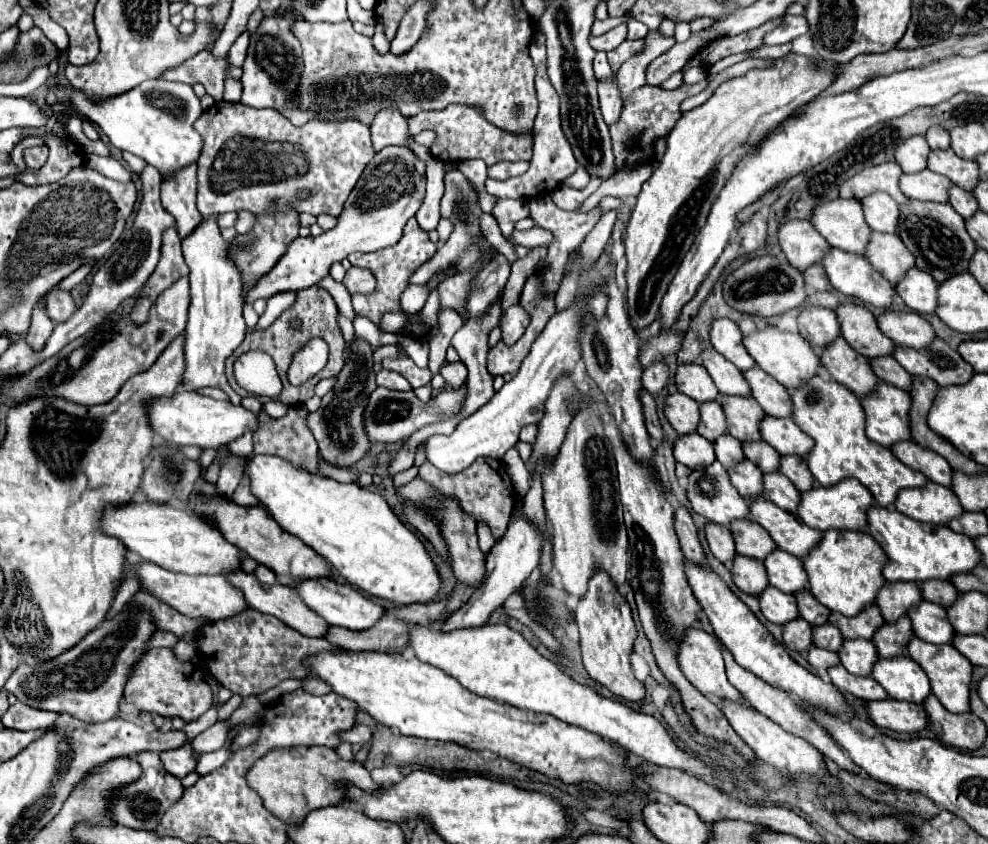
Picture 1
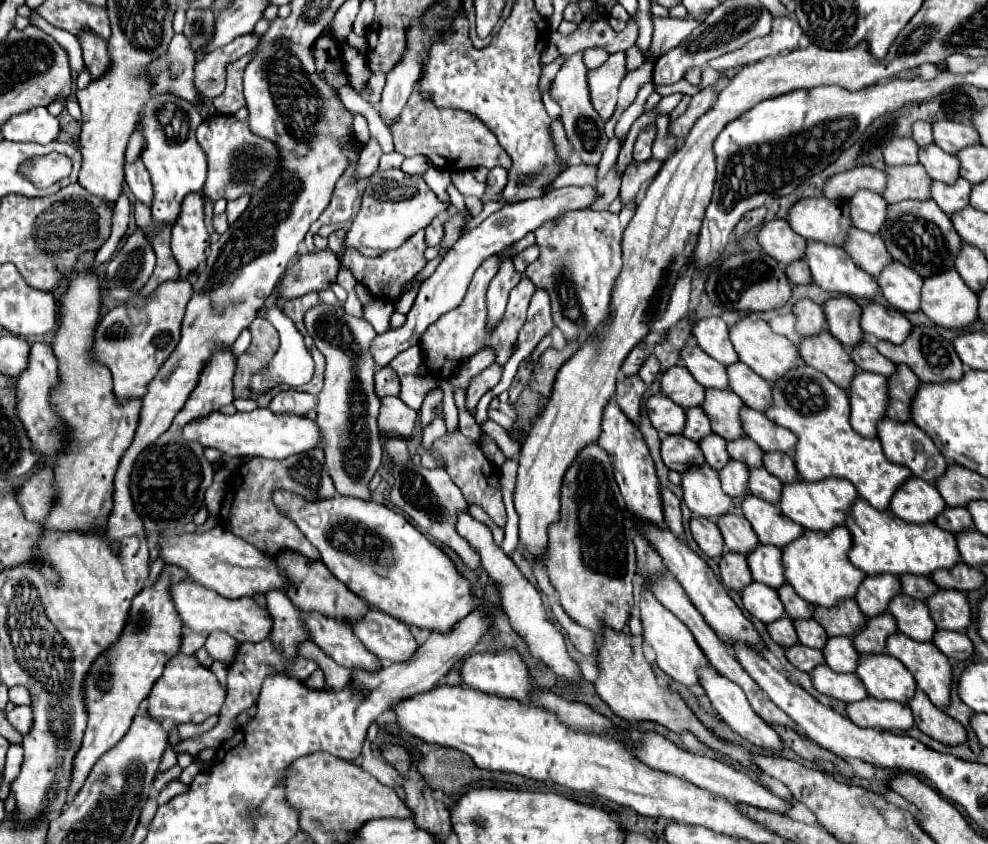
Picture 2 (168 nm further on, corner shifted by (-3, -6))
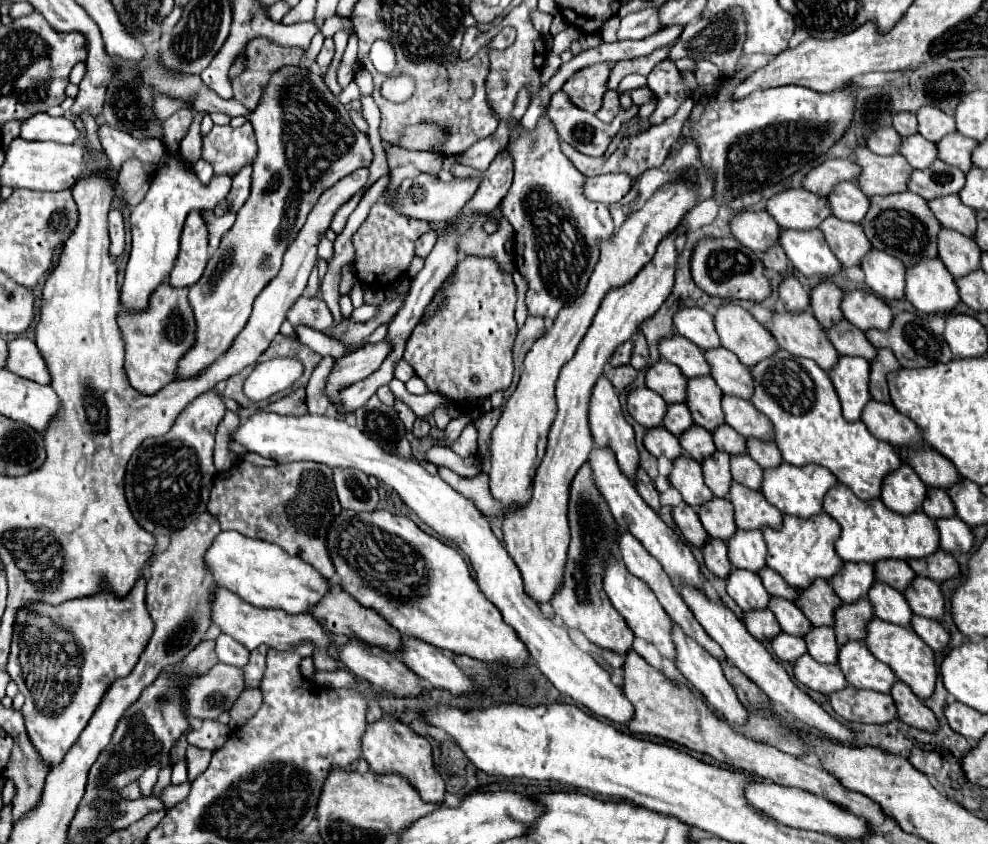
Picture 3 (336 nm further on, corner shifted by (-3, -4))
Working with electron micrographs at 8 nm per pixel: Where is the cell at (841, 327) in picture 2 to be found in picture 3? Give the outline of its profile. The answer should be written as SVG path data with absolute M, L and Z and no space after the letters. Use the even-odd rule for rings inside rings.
M834 282L818 284L812 290L810 298L812 298L812 312L824 330L830 330L834 324L844 320L844 314L840 308L844 292Z

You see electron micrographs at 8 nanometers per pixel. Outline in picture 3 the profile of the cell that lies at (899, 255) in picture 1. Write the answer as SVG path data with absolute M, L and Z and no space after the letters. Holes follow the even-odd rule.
M830 216L822 222L820 230L824 232L830 250L836 254L836 258L842 262L844 268L858 266L862 258L872 250L860 224L842 222Z

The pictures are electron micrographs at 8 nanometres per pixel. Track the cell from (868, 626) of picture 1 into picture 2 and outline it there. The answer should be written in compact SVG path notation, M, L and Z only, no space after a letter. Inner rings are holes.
M842 600L834 608L816 606L812 618L826 630L828 636L852 636L866 622L866 616L854 600Z

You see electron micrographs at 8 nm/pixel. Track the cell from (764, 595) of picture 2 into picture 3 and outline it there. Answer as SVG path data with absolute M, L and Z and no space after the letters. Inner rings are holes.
M734 568L730 578L728 578L728 586L726 586L730 598L744 610L744 612L752 612L752 610L766 610L770 604L770 594L766 592L764 584L760 582L758 574L750 574L750 570L738 570Z

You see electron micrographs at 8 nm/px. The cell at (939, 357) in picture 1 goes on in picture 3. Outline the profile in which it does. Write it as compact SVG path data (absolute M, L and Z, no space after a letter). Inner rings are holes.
M900 312L900 314L896 314L890 330L886 330L886 332L868 330L866 336L876 348L890 348L896 354L896 358L902 364L902 368L926 368L926 366L934 366L934 364L952 360L952 352L950 352L948 342L944 340L942 334L932 332L930 318L922 316L922 314Z

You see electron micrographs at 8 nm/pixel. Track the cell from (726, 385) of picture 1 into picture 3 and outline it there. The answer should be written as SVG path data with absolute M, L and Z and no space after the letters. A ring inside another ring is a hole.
M674 334L672 338L660 342L660 356L676 364L686 378L710 376L710 364L704 358L704 352L680 334Z

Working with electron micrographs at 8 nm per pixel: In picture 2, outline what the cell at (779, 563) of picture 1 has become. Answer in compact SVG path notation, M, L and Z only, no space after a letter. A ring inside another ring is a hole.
M758 544L748 556L746 556L752 580L762 582L770 588L778 588L786 582L784 568L782 568L782 552L774 546Z

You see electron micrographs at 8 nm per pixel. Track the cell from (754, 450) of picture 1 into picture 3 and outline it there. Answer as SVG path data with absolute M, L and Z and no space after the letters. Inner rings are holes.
M728 424L714 430L712 436L714 436L714 442L716 442L718 450L722 450L722 452L726 452L730 456L746 454L746 438L740 436L736 430L732 430Z

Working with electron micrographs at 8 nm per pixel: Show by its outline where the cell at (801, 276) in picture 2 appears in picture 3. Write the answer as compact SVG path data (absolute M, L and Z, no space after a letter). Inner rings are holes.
M776 244L768 252L764 252L762 254L762 262L764 262L766 268L772 268L772 270L776 270L780 274L788 272L788 266L790 266L790 260L786 258L786 254L784 254L784 250L782 250L780 244Z

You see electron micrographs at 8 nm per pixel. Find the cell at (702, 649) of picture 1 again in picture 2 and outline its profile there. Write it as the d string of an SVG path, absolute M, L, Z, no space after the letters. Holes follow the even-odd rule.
M646 588L640 590L640 620L644 628L644 642L656 652L656 664L660 666L660 670L664 670L672 680L680 684L696 686L696 670L708 662L704 652L694 642L692 632L668 608L662 608L662 604L658 604L658 600L654 600L654 594L646 592Z

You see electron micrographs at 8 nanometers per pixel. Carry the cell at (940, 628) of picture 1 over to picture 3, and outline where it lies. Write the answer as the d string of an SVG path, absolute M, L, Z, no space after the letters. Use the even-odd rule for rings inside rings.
M876 582L872 586L868 598L874 606L874 614L880 620L886 620L886 622L892 622L898 626L906 626L906 628L910 626L910 620L914 614L902 592L894 590L892 586L886 586L882 582Z

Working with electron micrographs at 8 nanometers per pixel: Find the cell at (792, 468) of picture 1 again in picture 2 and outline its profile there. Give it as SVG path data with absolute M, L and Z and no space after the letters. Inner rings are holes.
M764 452L764 468L784 484L798 478L798 472L794 468L794 460L792 460L790 454Z

